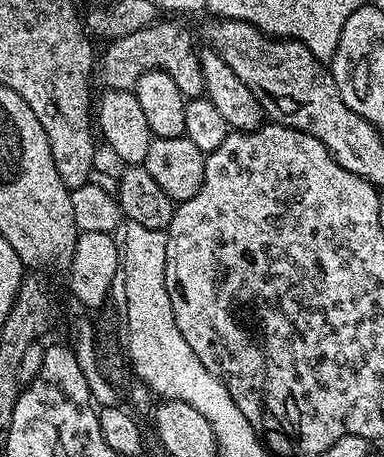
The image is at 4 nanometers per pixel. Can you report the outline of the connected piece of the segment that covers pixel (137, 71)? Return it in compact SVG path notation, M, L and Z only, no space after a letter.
M158 20L152 22L147 28L139 28L139 32L131 32L131 36L114 38L108 43L105 55L99 58L99 78L106 83L104 84L110 90L132 90L133 86L139 80L139 76L145 70L162 70L179 84L179 92L183 92L186 99L199 98L205 93L203 84L203 72L201 71L201 59L198 51L193 51L193 38L177 22L164 22Z

